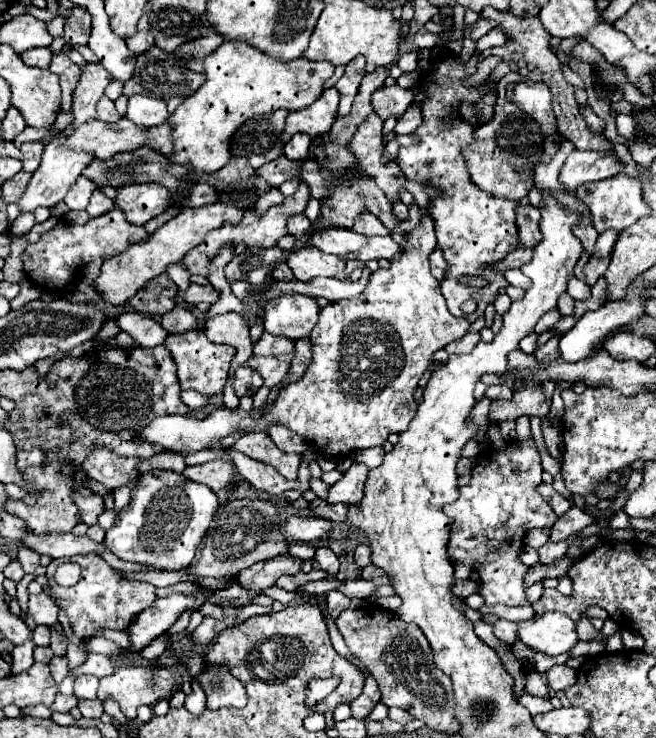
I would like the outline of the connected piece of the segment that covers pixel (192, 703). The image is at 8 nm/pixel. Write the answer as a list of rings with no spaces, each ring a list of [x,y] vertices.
[[[193,682],[191,694],[185,698],[185,708],[191,714],[201,714],[205,710],[205,694],[203,694],[203,690],[201,690],[201,686],[197,682]]]

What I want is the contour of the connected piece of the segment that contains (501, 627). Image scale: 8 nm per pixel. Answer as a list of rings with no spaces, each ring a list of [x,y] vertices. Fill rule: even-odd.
[[[497,620],[493,624],[493,630],[495,630],[495,636],[505,642],[505,644],[513,644],[515,642],[515,636],[517,636],[517,624],[513,622],[507,622],[507,620]]]

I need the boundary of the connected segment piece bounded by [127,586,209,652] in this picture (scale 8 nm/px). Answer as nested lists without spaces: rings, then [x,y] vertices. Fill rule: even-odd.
[[[199,588],[191,594],[173,594],[169,598],[159,598],[153,602],[153,606],[149,606],[147,610],[143,610],[137,616],[137,622],[131,624],[127,628],[131,646],[127,648],[129,652],[141,652],[145,646],[151,644],[151,640],[155,640],[157,636],[161,636],[165,630],[169,630],[179,614],[187,608],[199,608],[203,604],[203,592],[207,592],[209,588]]]

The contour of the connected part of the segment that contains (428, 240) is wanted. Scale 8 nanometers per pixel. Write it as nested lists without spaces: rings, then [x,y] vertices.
[[[423,214],[421,224],[409,232],[409,238],[403,244],[401,254],[391,260],[389,270],[375,270],[369,276],[369,284],[365,292],[351,300],[339,300],[325,306],[319,314],[319,322],[311,332],[311,364],[307,366],[301,380],[285,384],[277,396],[277,400],[265,410],[251,410],[245,412],[243,408],[227,408],[215,406],[205,418],[195,418],[191,414],[167,414],[153,418],[145,430],[137,434],[137,440],[157,444],[163,450],[177,452],[177,454],[193,454],[211,448],[219,440],[233,436],[235,432],[267,432],[271,426],[281,424],[287,426],[291,432],[303,436],[315,450],[331,458],[343,458],[353,454],[359,448],[381,446],[391,432],[407,430],[409,422],[417,412],[415,390],[419,386],[421,376],[429,370],[433,362],[433,354],[445,348],[449,342],[463,338],[469,330],[469,320],[453,316],[447,306],[445,298],[441,296],[439,282],[429,272],[429,254],[437,246],[433,220]]]

